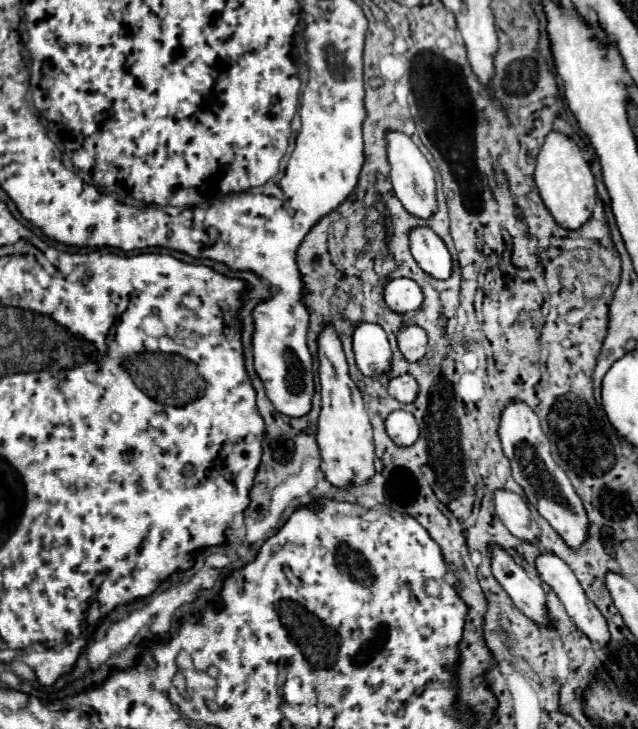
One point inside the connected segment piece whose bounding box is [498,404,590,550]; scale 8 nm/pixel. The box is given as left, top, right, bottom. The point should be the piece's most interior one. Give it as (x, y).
(546, 486)

